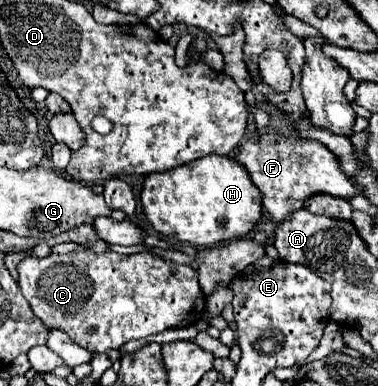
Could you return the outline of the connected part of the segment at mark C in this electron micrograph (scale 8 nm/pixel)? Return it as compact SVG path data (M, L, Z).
M79 252L79 254L49 254L45 258L27 256L17 264L19 288L29 302L33 314L47 326L63 330L73 342L89 352L107 352L129 340L147 338L167 328L183 328L201 320L205 310L205 294L199 288L197 272L185 264L171 264L151 252L123 256L117 252Z

